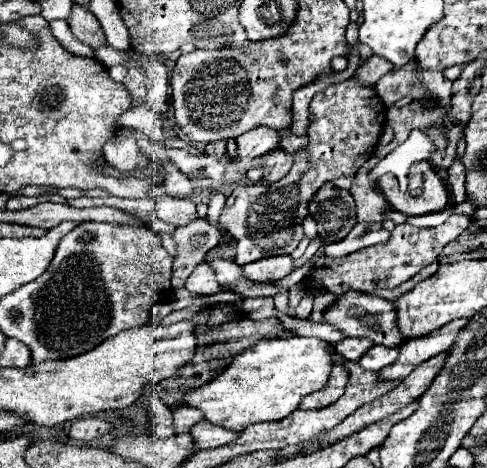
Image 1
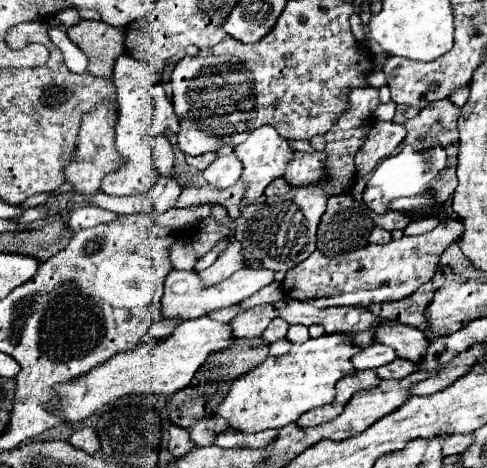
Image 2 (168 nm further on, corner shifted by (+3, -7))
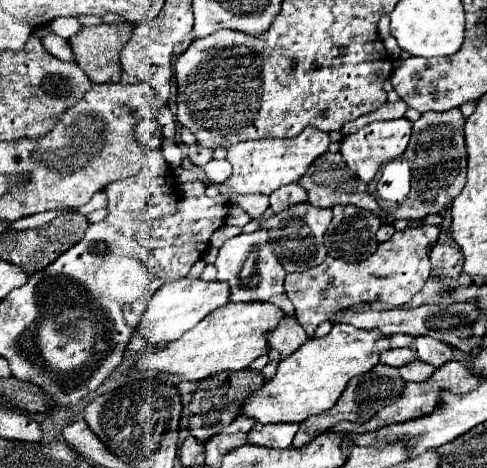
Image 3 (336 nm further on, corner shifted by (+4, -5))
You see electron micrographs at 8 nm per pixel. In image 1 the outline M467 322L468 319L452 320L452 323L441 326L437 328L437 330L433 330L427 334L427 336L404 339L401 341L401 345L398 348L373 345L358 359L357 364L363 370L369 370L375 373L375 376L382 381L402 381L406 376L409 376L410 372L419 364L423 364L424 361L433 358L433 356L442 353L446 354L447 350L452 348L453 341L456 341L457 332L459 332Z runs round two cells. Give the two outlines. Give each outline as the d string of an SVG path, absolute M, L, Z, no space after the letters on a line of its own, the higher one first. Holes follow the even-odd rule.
M468 319L452 320L452 323L433 330L427 336L404 339L398 347L397 360L375 372L375 376L382 381L404 380L419 364L433 356L446 354L456 341L457 332L467 322Z
M373 345L358 359L357 364L363 370L369 370L375 373L397 360L397 355L397 347Z

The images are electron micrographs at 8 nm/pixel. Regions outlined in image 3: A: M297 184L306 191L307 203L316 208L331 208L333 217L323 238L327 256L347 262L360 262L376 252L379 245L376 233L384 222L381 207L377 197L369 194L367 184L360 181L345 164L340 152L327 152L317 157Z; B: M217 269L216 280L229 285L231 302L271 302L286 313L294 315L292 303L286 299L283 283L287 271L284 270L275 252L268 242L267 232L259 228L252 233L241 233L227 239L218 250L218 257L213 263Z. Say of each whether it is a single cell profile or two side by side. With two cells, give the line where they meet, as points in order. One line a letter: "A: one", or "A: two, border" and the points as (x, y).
A: two, border (330, 207), (339, 203), (355, 204), (381, 216)
B: one

